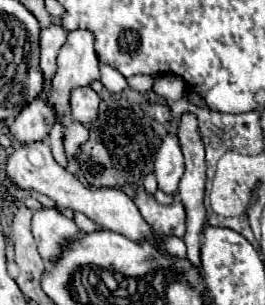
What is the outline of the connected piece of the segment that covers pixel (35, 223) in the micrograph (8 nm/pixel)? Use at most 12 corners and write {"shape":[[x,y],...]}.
{"shape":[[57,207],[37,209],[33,237],[45,261],[55,261],[79,229]]}

